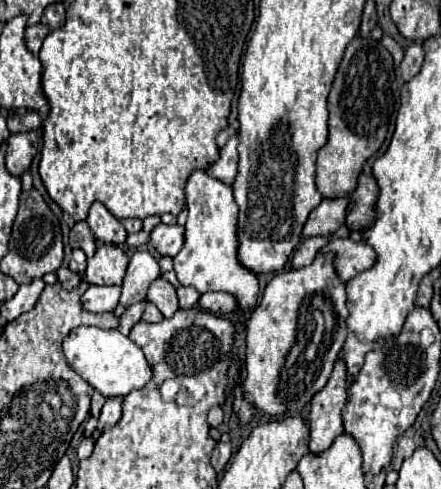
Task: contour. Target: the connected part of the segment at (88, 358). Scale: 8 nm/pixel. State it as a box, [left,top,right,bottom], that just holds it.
[63,327,151,397]

